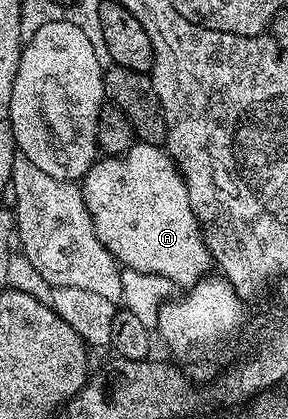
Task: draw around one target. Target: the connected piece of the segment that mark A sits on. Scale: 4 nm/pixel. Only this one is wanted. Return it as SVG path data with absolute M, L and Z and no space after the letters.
M134 143L122 157L102 156L85 172L79 186L95 235L121 267L163 276L174 286L184 287L196 285L210 272L209 248L191 207L185 179L162 146Z

